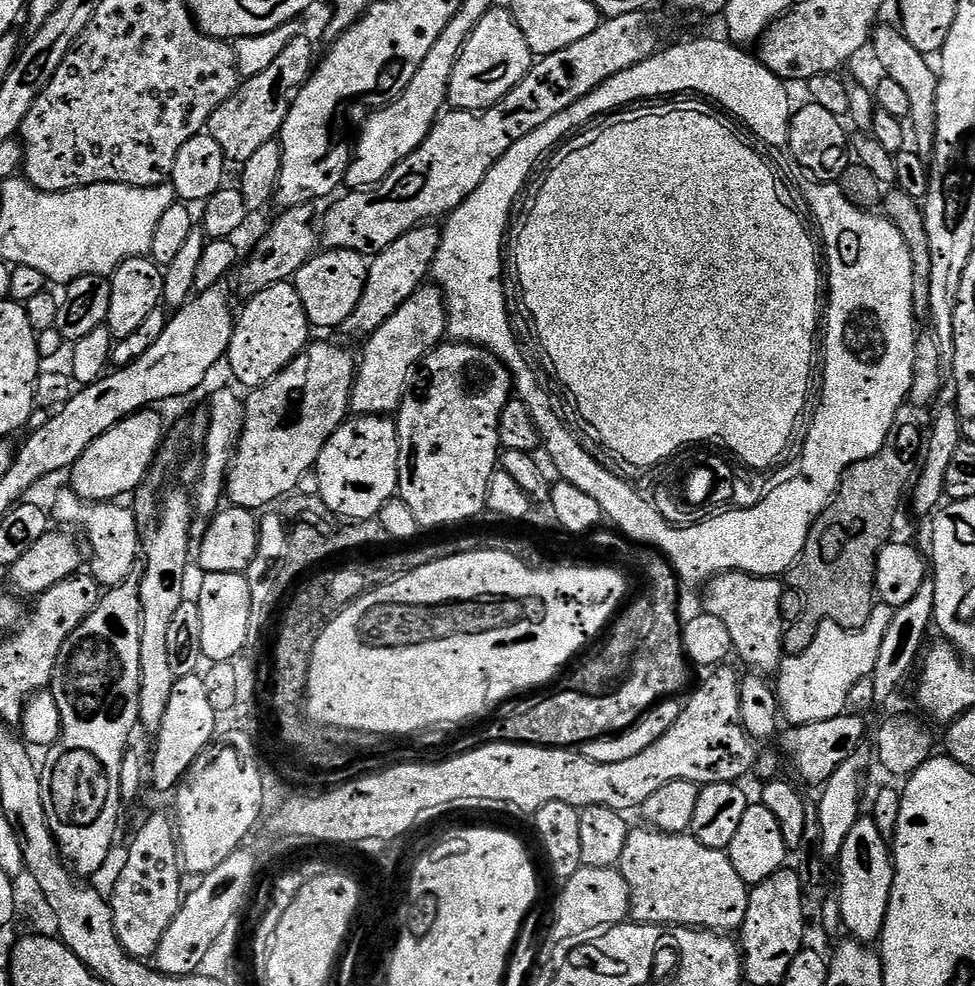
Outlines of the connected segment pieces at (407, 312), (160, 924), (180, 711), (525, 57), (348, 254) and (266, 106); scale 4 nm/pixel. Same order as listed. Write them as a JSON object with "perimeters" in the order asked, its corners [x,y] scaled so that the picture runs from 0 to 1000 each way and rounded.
{"perimeters":[[[[433,290],[388,335],[376,342],[373,362],[367,365],[365,386],[361,389],[360,417],[365,422],[398,422],[409,415],[421,382],[431,366],[456,344],[459,336],[459,315],[455,298],[446,290]]],[[[160,824],[141,842],[131,860],[131,869],[115,897],[115,909],[113,905],[119,950],[132,970],[159,971],[166,949],[174,935],[178,935],[187,916],[185,884],[185,853],[177,829]]],[[[208,685],[184,687],[178,704],[174,704],[174,713],[170,715],[170,728],[166,728],[164,741],[158,746],[160,760],[156,763],[156,775],[154,771],[154,795],[164,803],[175,804],[198,773],[218,754],[222,730],[224,724],[219,716],[215,716]]],[[[506,6],[498,18],[486,26],[486,34],[482,34],[472,53],[464,82],[459,84],[458,104],[465,111],[478,114],[502,110],[504,105],[510,105],[536,77],[542,76],[547,64],[548,54],[524,11],[520,7]]],[[[332,254],[320,261],[306,274],[302,287],[306,294],[306,302],[310,302],[310,310],[314,314],[314,323],[321,334],[348,334],[363,318],[367,310],[367,302],[371,302],[371,294],[377,285],[378,265],[368,256],[359,254]]],[[[304,37],[275,70],[253,78],[242,93],[215,116],[211,134],[224,148],[228,148],[231,163],[238,165],[239,162],[242,168],[249,168],[268,148],[286,139],[302,99],[322,72],[324,52],[317,40]]]]}

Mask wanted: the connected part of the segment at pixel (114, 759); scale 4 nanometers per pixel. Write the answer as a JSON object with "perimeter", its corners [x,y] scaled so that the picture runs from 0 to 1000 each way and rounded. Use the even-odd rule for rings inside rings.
{"perimeter":[[[133,586],[125,590],[119,596],[112,596],[104,603],[102,611],[91,625],[68,647],[68,651],[62,660],[62,670],[57,673],[57,683],[53,685],[51,701],[59,712],[59,724],[62,725],[62,747],[52,759],[48,760],[46,771],[43,771],[41,779],[41,796],[43,797],[43,817],[47,817],[47,830],[51,834],[51,842],[55,846],[57,856],[62,859],[62,865],[66,867],[67,873],[76,881],[79,888],[83,890],[94,890],[98,883],[111,872],[115,864],[115,855],[119,852],[119,835],[123,832],[123,782],[125,781],[125,769],[132,762],[131,749],[135,741],[141,741],[144,732],[144,721],[142,720],[142,704],[144,703],[144,590],[143,587]]]}

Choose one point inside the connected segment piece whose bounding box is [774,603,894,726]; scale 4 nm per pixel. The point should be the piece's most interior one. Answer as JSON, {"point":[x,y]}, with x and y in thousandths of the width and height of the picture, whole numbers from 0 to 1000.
{"point":[835,695]}

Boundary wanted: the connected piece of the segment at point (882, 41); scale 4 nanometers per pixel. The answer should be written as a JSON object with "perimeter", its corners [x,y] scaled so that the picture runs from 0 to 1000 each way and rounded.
{"perimeter":[[[918,23],[907,24],[894,33],[892,44],[896,47],[897,54],[901,55],[905,63],[906,70],[910,80],[921,83],[931,100],[930,121],[935,122],[933,126],[933,138],[939,141],[937,146],[938,153],[945,158],[955,159],[956,149],[960,143],[960,83],[962,73],[959,68],[952,66],[953,58],[947,53],[937,51],[933,43],[928,39],[927,33],[923,31]]]}

